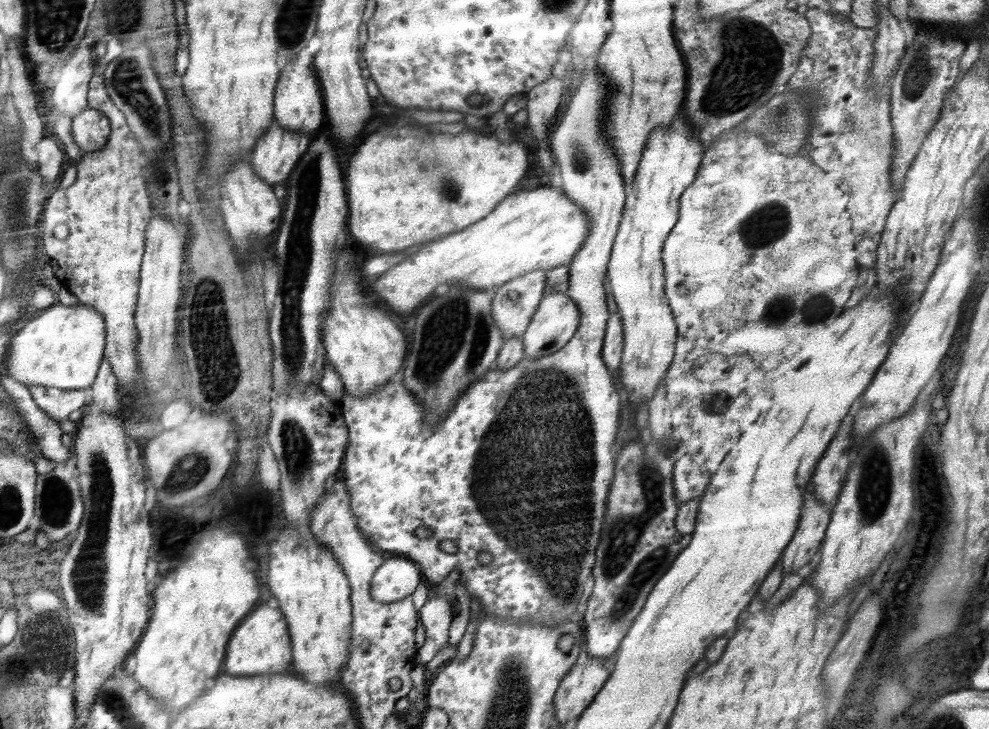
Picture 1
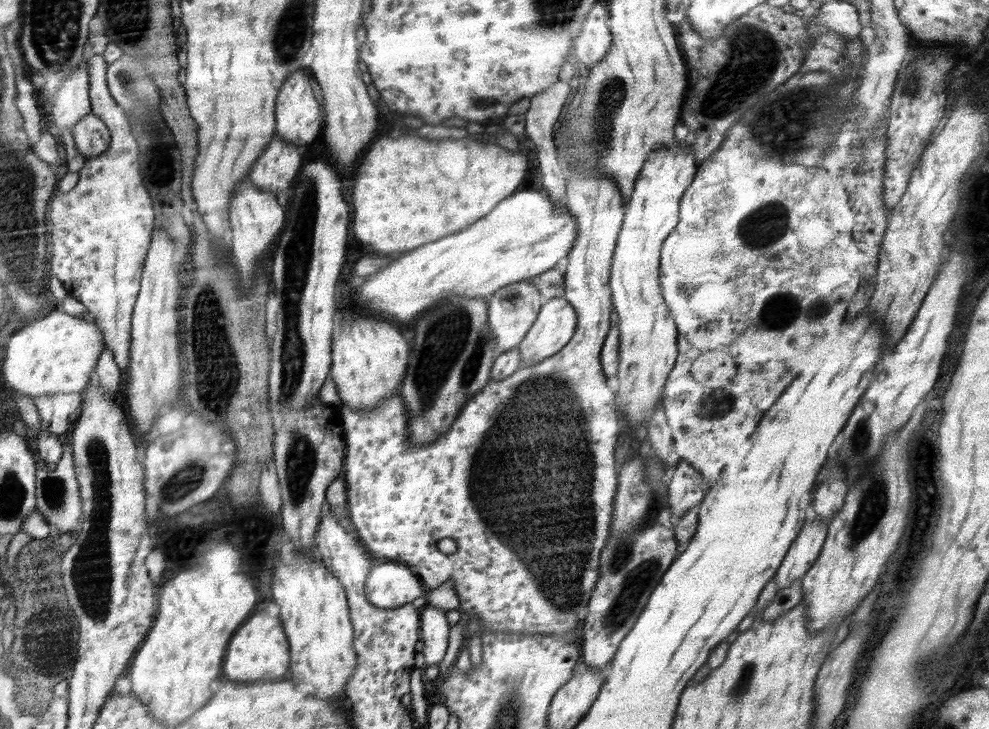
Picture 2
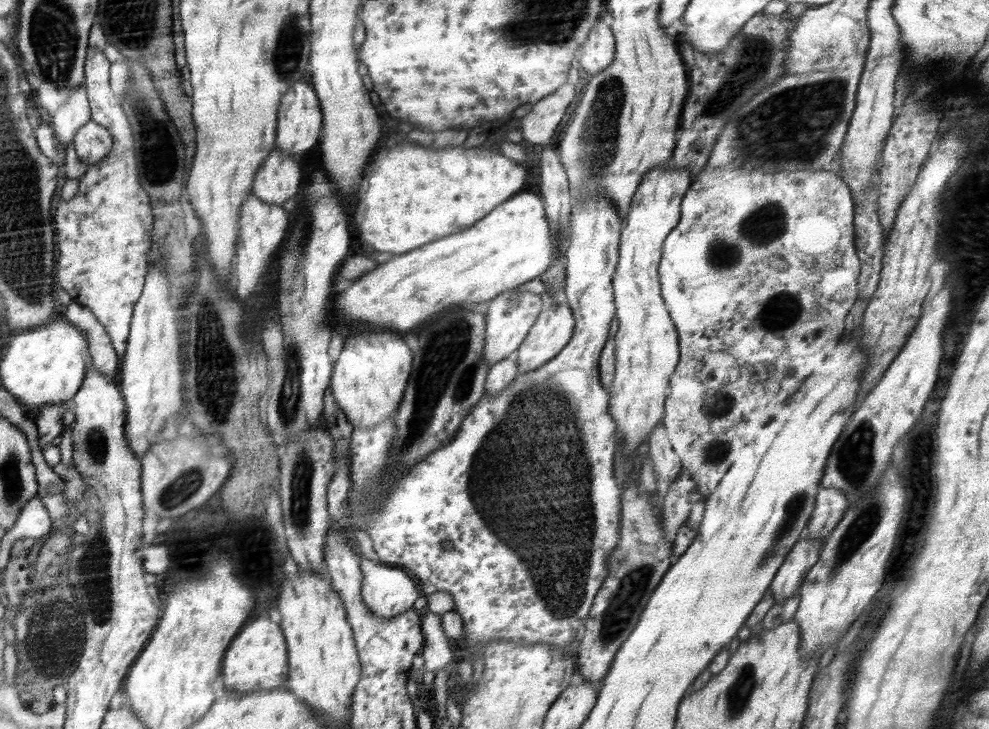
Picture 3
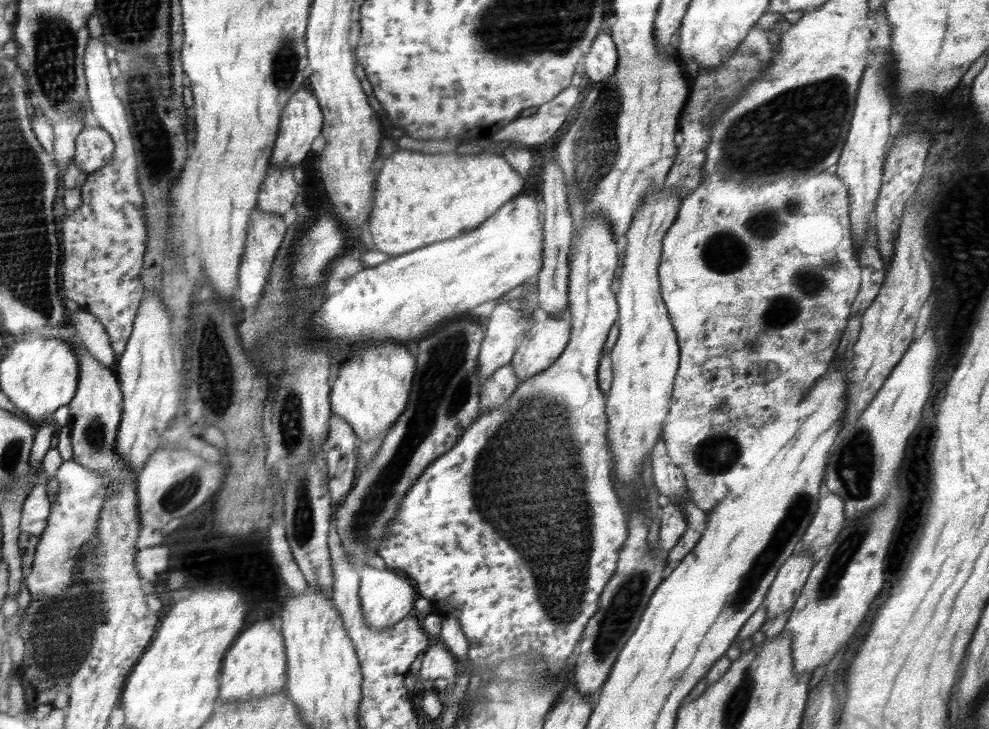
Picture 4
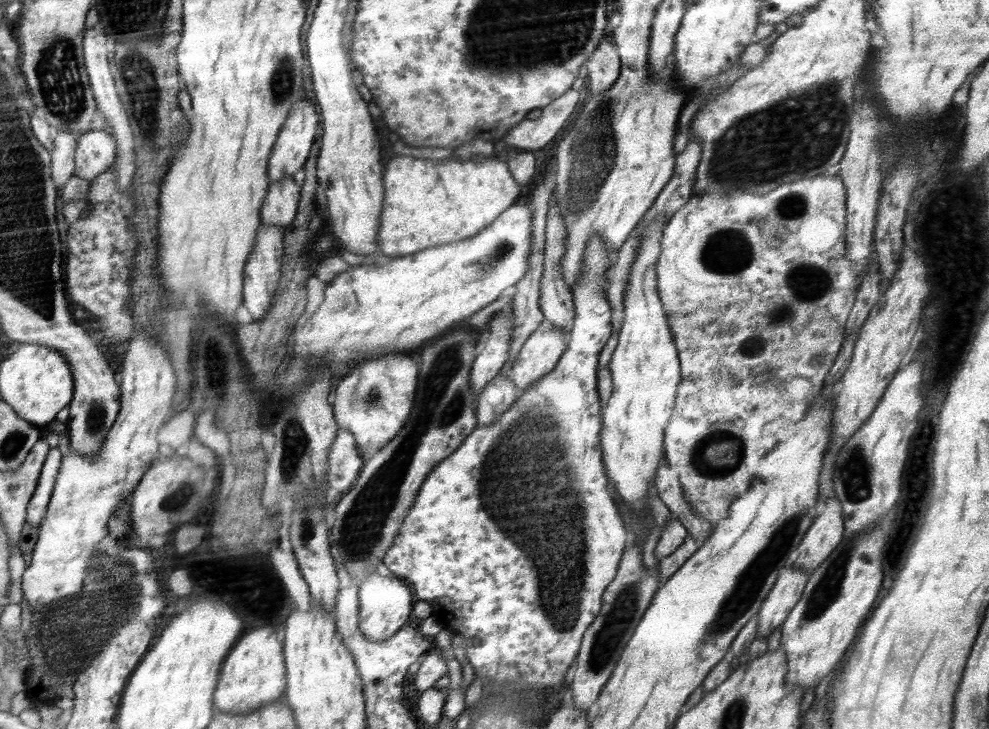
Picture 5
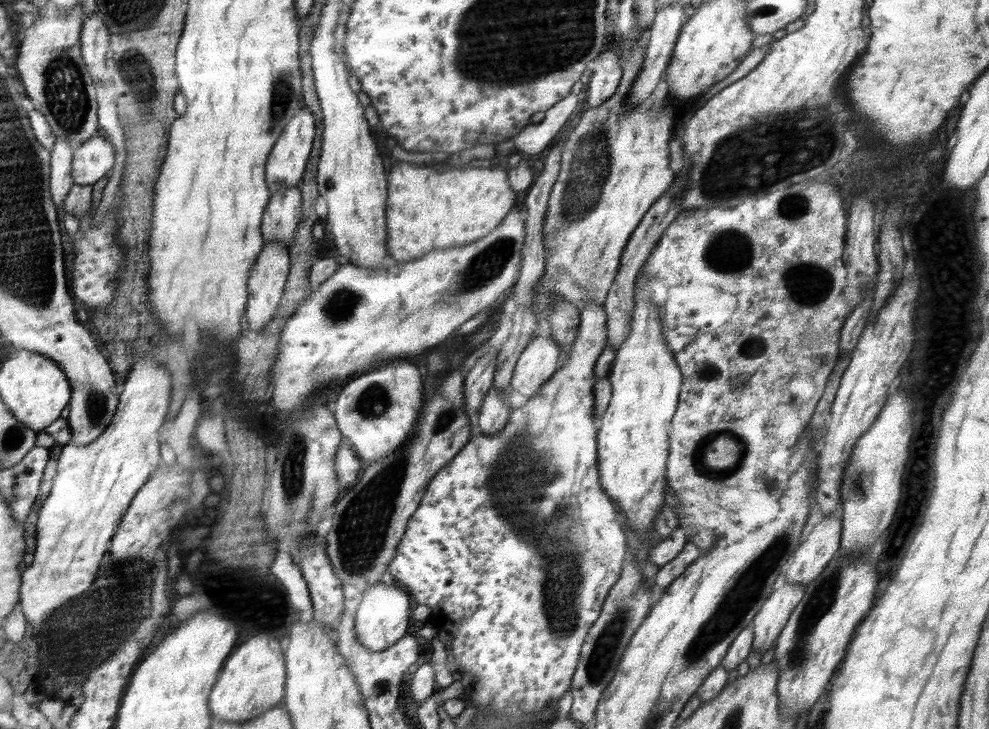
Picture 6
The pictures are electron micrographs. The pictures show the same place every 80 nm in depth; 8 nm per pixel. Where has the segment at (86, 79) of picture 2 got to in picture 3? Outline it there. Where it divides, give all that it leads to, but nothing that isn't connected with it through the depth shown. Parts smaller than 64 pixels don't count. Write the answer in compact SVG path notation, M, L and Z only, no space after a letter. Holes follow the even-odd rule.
M81 82L69 100L64 103L64 106L61 106L53 115L53 131L57 142L63 144L66 149L67 144L73 140L78 129L90 120L90 101L87 98L86 86Z

